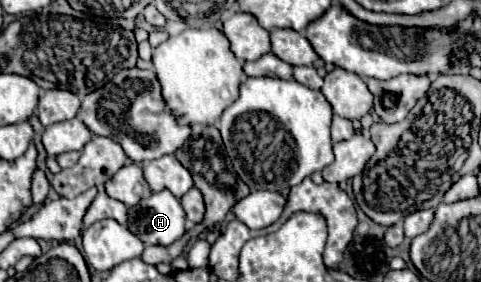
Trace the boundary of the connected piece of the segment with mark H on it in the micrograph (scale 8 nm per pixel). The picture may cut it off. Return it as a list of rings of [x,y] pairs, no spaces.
[[[162,190],[142,200],[142,204],[128,210],[128,228],[146,246],[170,246],[184,234],[186,214],[180,200]]]

